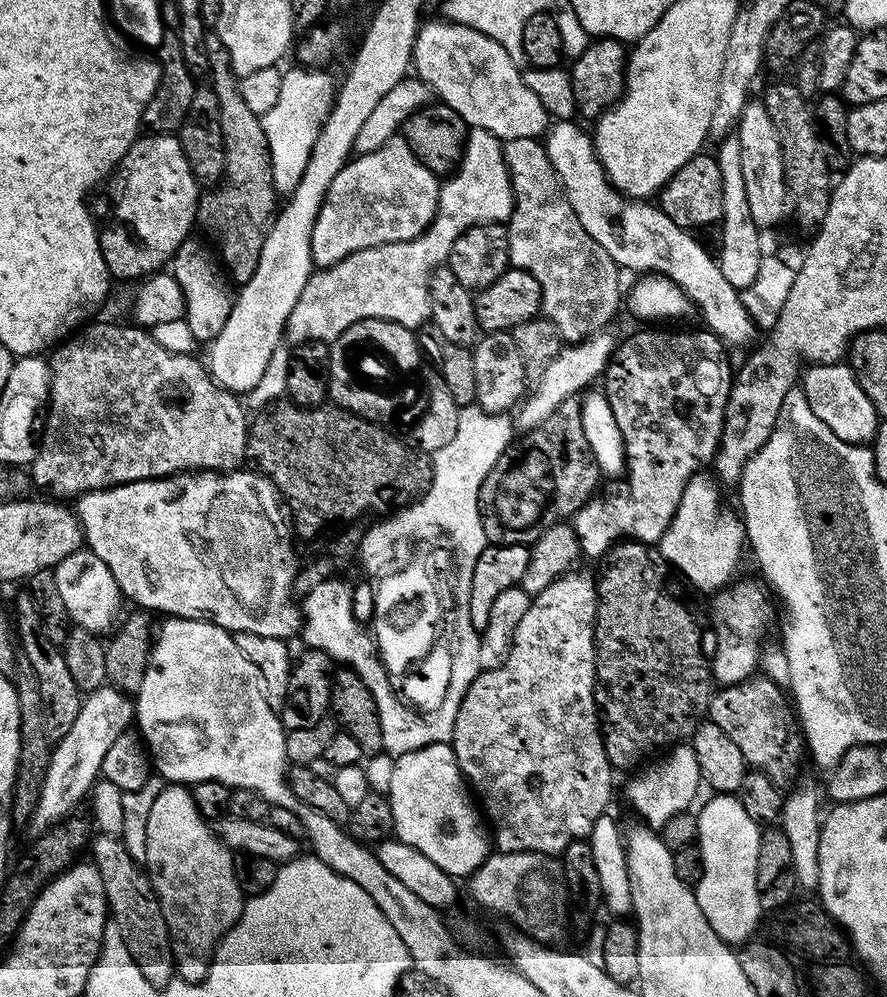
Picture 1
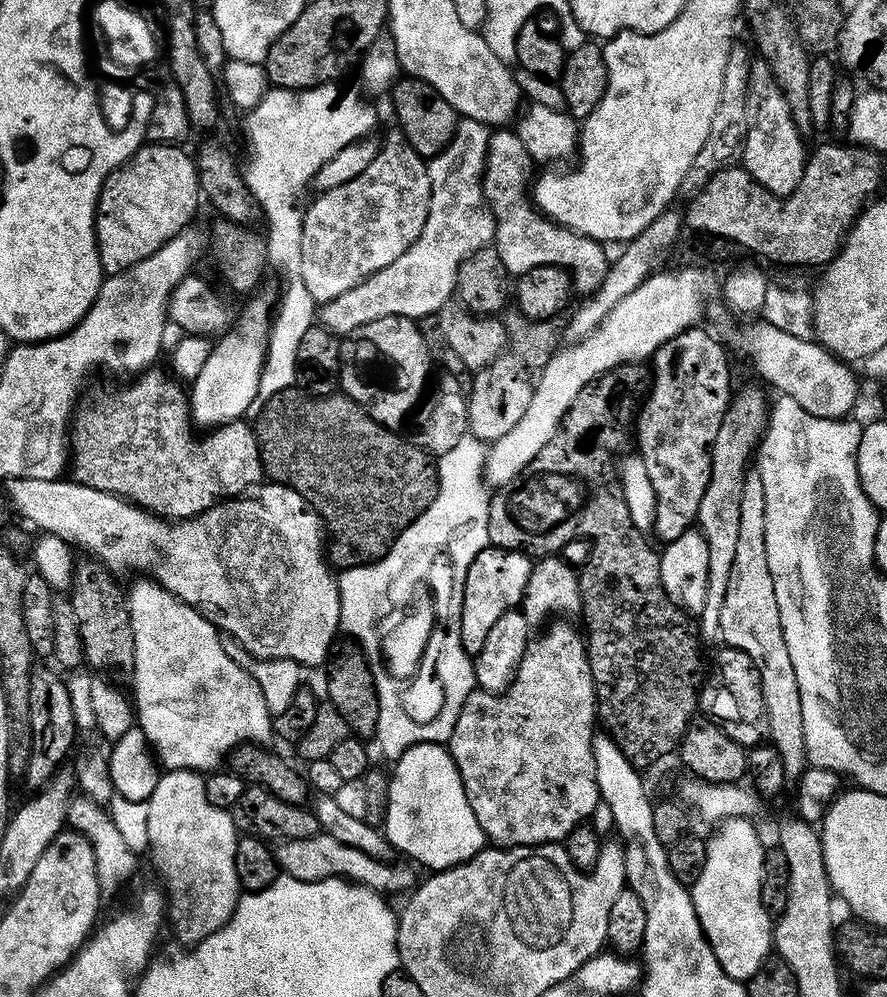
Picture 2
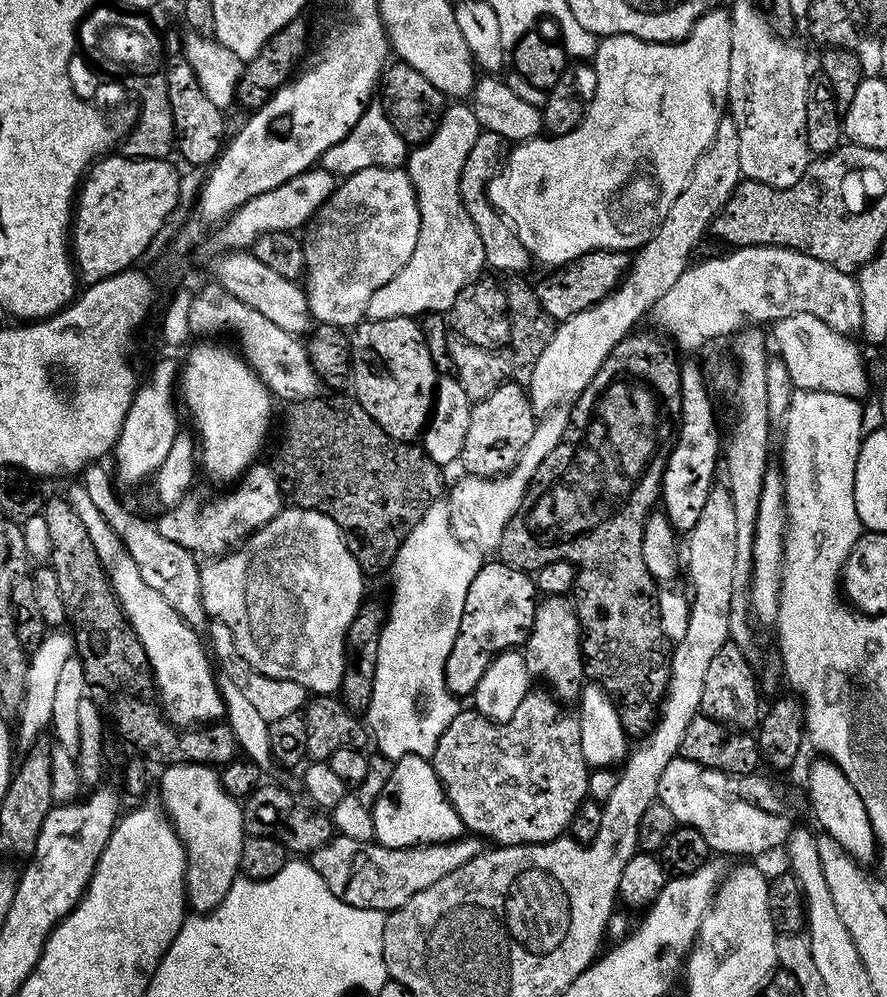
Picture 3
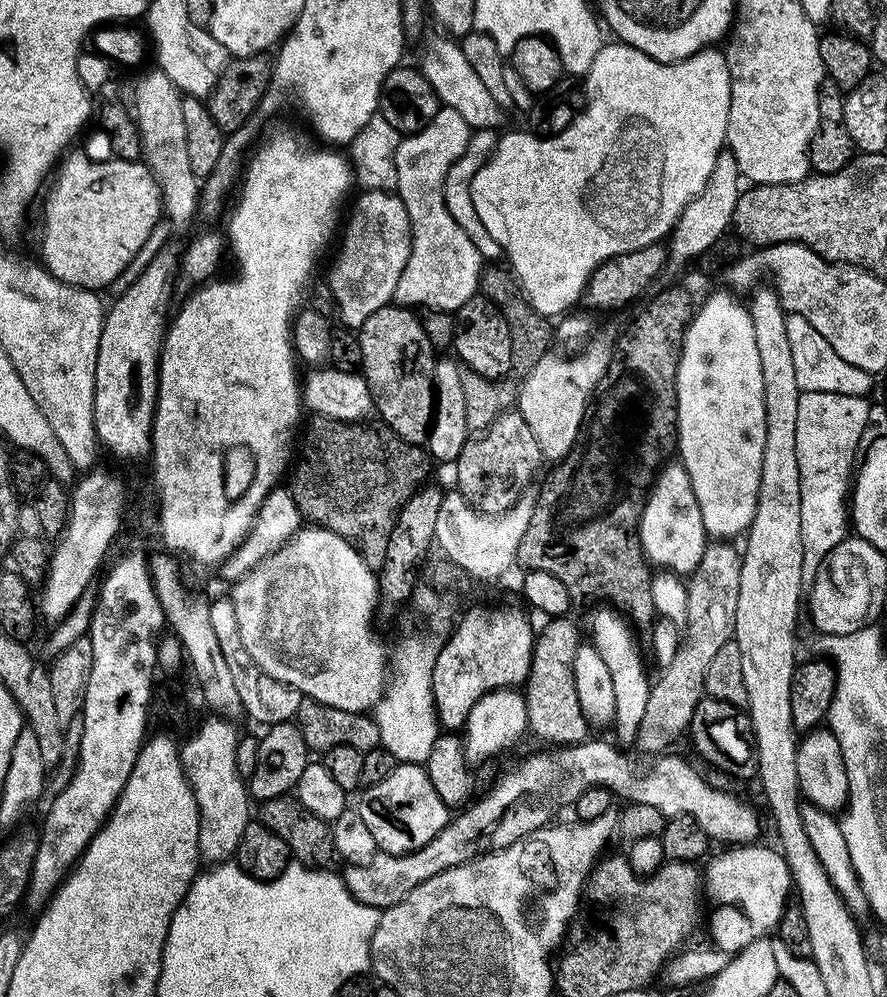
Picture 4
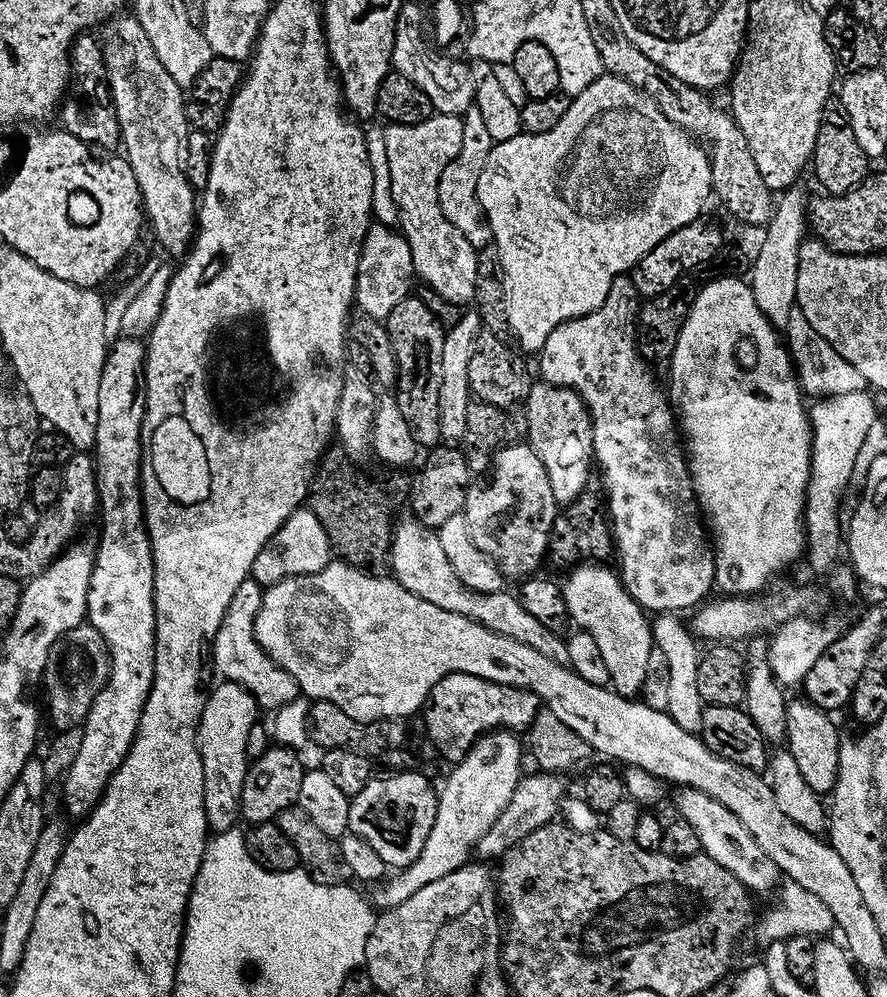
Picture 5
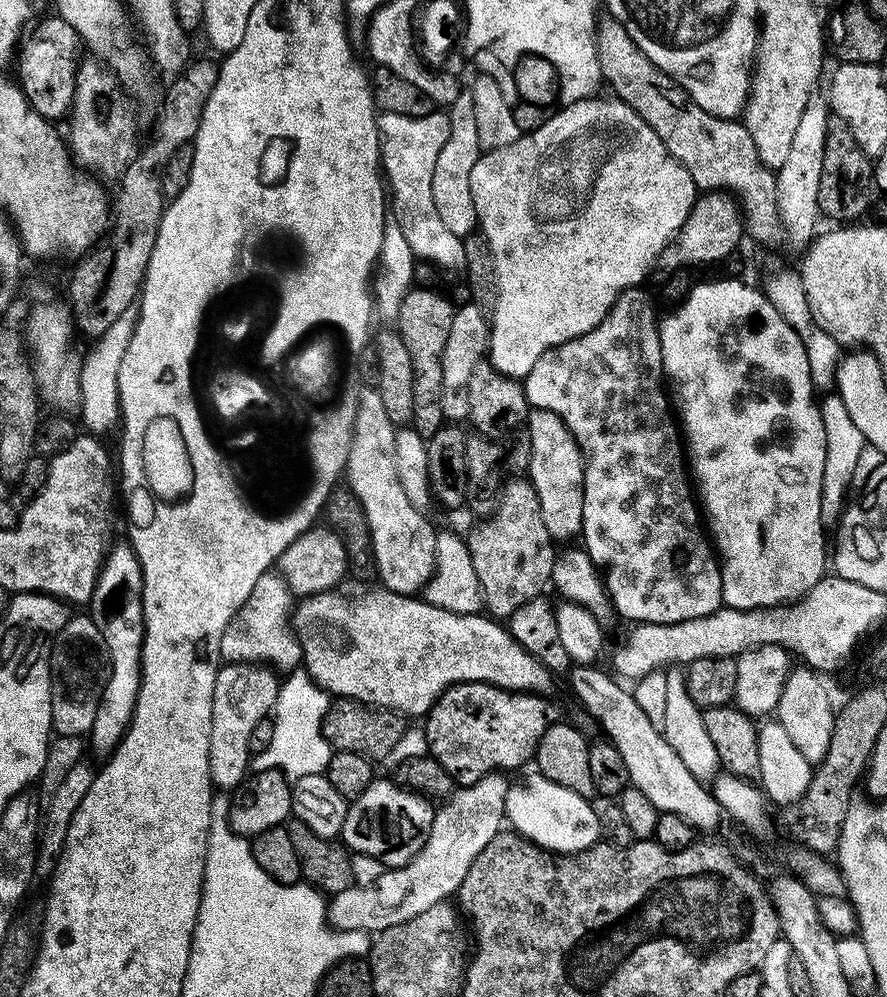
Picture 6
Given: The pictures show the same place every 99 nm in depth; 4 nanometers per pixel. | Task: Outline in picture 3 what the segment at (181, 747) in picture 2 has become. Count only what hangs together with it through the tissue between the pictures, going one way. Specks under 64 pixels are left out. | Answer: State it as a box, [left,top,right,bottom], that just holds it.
[64,482,225,726]

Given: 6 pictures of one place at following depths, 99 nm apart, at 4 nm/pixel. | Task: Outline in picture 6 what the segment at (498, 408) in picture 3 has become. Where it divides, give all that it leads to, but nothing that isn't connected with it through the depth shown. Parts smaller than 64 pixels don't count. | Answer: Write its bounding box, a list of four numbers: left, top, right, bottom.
[466,479,556,620]

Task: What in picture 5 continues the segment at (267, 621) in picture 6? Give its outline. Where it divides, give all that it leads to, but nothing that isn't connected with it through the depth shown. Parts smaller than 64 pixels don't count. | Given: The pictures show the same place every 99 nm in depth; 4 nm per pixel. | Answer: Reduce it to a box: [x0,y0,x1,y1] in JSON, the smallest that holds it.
[210,579,301,714]

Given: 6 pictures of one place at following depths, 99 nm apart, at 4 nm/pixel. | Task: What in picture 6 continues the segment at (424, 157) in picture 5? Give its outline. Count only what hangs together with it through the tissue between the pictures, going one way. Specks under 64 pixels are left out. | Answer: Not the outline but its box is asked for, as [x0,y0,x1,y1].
[376,110,466,269]

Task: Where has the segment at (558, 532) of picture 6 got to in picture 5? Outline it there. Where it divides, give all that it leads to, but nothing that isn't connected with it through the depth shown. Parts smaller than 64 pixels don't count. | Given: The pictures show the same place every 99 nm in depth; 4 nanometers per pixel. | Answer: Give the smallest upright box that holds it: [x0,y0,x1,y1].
[526,382,594,506]

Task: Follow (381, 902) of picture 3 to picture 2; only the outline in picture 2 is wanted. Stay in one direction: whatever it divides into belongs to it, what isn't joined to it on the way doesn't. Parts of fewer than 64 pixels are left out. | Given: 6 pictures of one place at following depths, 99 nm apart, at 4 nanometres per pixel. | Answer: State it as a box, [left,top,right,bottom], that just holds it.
[275,831,418,894]

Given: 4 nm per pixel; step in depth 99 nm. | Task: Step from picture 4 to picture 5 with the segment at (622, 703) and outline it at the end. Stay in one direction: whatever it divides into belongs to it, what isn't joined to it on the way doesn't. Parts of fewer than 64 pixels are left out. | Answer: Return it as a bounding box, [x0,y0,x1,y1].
[560,562,654,698]

